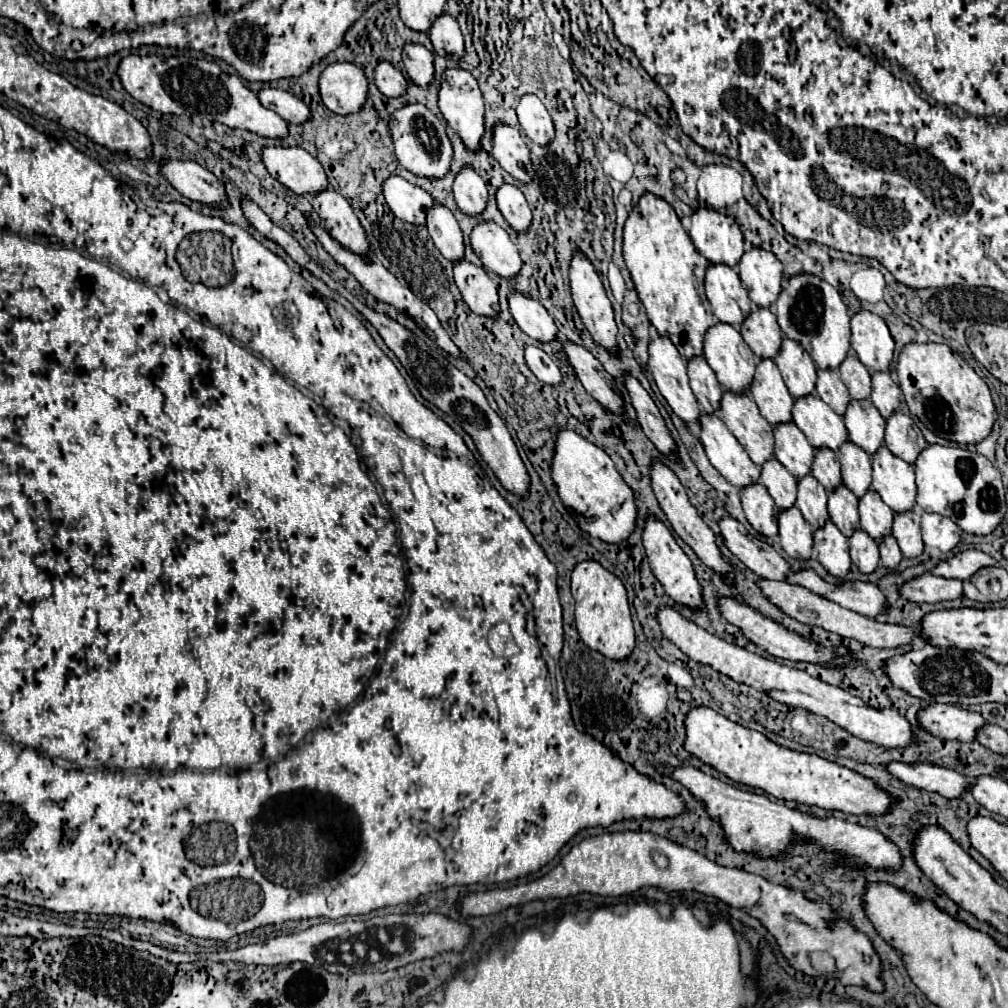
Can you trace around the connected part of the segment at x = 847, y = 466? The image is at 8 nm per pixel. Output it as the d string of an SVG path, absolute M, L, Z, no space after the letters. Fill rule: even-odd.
M846 440L838 448L838 460L842 464L844 484L860 498L866 494L872 482L872 456L854 442Z

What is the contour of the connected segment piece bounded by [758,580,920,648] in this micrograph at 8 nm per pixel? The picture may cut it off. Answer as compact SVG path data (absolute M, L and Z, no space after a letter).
M760 580L758 582L762 592L782 610L786 612L788 616L804 622L804 624L810 624L810 626L820 626L824 630L830 630L830 632L836 632L844 638L854 638L866 646L878 646L878 648L898 648L898 646L904 646L904 644L912 644L918 640L920 636L920 630L904 630L904 626L894 626L894 624L882 624L874 618L866 618L866 616L860 616L858 612L852 612L852 610L846 610L834 602L828 602L826 598L820 598L816 594L812 594L810 590L804 590L802 586L792 586L792 584L786 584L786 582L768 582L768 580Z

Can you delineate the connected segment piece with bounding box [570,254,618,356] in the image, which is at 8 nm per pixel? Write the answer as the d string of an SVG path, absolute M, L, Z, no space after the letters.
M576 254L572 264L570 264L570 288L572 288L574 306L578 308L578 314L584 322L584 326L588 328L588 332L592 334L594 342L600 344L602 348L606 348L612 356L618 356L618 326L614 322L612 304L610 304L610 300L606 296L606 290L604 290L600 278L598 278L596 268L582 254Z

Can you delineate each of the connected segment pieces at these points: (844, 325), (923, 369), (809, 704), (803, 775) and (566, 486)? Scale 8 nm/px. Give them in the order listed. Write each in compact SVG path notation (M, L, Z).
M796 274L776 300L776 316L784 336L800 342L818 368L838 368L850 350L850 316L838 290L814 274Z
M906 344L898 356L896 374L910 412L916 414L934 434L948 442L958 442L960 446L978 444L990 434L994 424L994 402L990 390L974 368L946 344Z
M660 608L658 622L660 622L662 634L668 640L672 640L686 656L690 656L692 660L696 660L700 664L710 664L714 670L720 670L722 674L730 676L736 682L748 684L756 690L762 690L778 702L820 714L820 716L832 720L834 724L838 724L840 728L848 730L850 734L856 734L858 738L864 738L868 742L876 742L878 746L908 746L908 742L912 742L910 724L894 710L872 708L866 702L862 702L858 696L852 696L850 692L846 692L838 686L832 686L832 684L826 684L818 678L812 678L804 670L788 668L786 664L766 660L766 658L752 654L740 646L728 644L726 640L722 640L722 638L706 632L704 628L696 626L694 622L686 620L682 614L678 614L672 608Z
M698 706L688 712L684 748L728 778L752 788L760 788L780 800L792 800L848 814L884 814L892 802L892 798L888 798L888 794L884 794L884 790L880 790L870 778L820 758L818 754L778 746L764 734L744 728L712 708Z
M562 430L556 442L552 478L566 508L574 510L578 526L604 542L624 542L636 526L634 490L618 474L610 456L572 430Z

